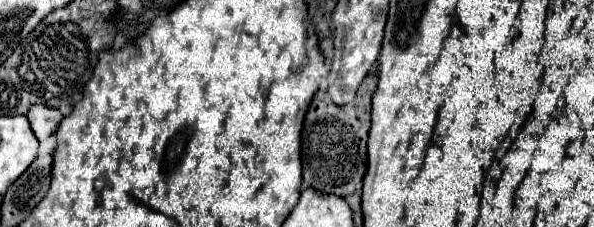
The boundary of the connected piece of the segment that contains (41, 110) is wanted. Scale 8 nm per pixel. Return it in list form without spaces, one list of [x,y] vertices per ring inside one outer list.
[[[34,106],[28,112],[30,126],[32,126],[32,130],[34,130],[38,140],[46,140],[50,134],[54,134],[56,128],[60,126],[62,118],[64,116],[58,110],[48,108],[48,106]]]

